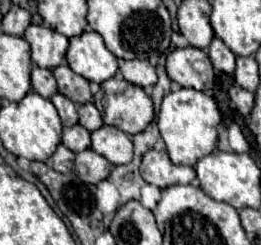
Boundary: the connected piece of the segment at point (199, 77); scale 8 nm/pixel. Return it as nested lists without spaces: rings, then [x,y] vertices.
[[[174,49],[168,55],[166,71],[168,77],[182,87],[192,87],[198,91],[210,91],[214,87],[214,69],[202,49]]]

